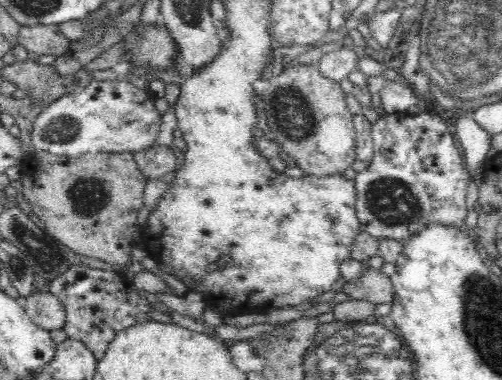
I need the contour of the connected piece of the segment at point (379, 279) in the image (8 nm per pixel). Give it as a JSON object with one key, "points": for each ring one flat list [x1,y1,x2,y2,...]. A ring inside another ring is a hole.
{"points":[[366,260,361,262,365,262,365,265,363,265,364,275,358,281,347,282,342,291,349,295,349,299,365,300,374,303,375,305,379,305,379,303,392,303,394,292,392,280,387,277,385,273,381,273,379,269,366,267,368,264,366,263]]}

